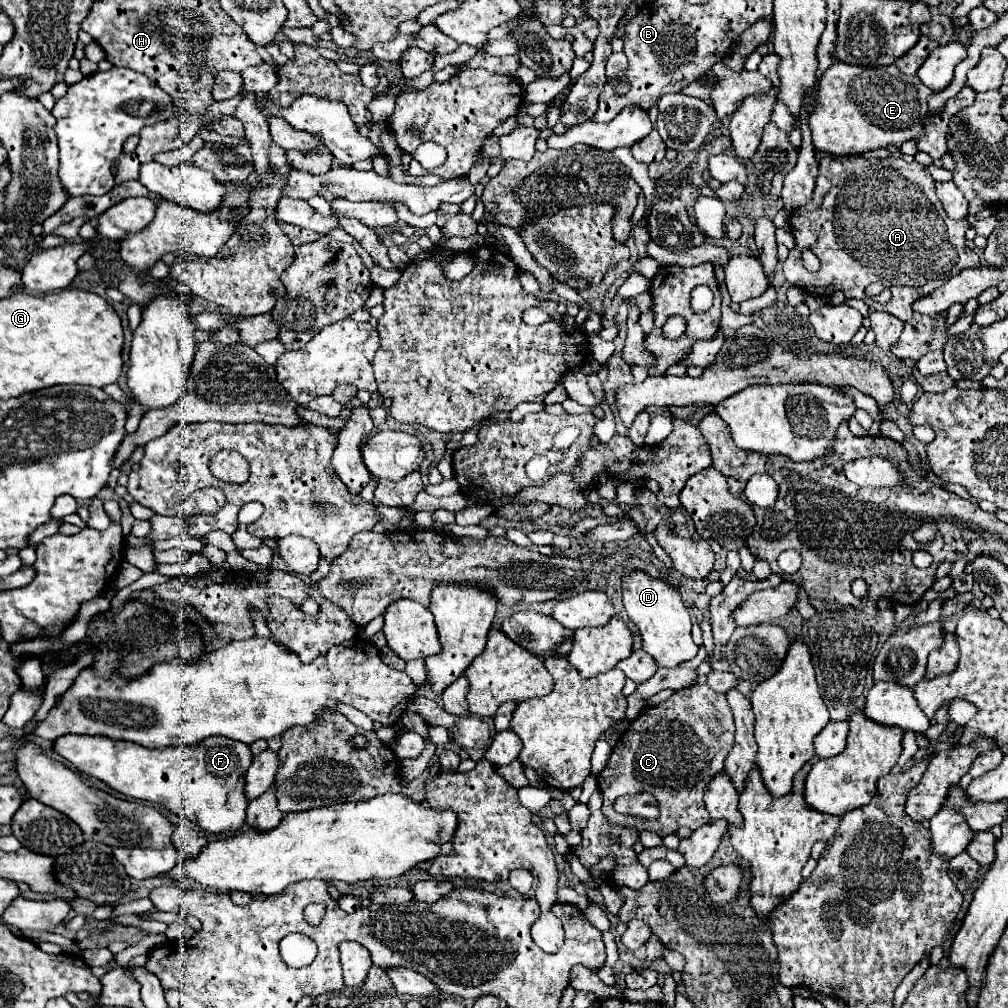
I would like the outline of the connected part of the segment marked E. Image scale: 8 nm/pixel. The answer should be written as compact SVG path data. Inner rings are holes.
M837 61L819 79L815 109L809 115L813 145L817 151L827 151L831 155L857 155L889 145L899 147L923 133L923 119L929 113L927 97L931 93L935 91L927 89L921 81L917 83L917 77L903 75L895 65L887 65L887 69L867 69L861 65L843 65L843 61Z

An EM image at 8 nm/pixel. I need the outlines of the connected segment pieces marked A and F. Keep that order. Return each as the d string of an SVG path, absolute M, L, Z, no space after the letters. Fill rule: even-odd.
M825 155L819 161L819 177L811 203L795 209L789 217L789 225L795 237L795 247L783 263L783 273L793 287L817 297L829 297L833 291L843 291L845 297L857 297L871 309L887 311L905 323L911 319L911 303L915 299L935 291L961 269L977 267L981 263L979 255L965 245L965 231L971 227L969 221L951 221L935 195L933 177L923 169L923 165L907 163L899 157L865 159ZM803 247L811 249L819 257L819 271L811 273L805 269L801 261ZM873 281L881 281L891 289L891 299L887 303L871 303L865 295L865 287Z
M63 735L53 743L53 749L61 757L65 757L69 763L73 763L75 769L103 781L113 791L133 799L151 801L161 807L167 807L183 815L185 819L197 823L201 829L209 833L223 833L223 831L235 833L245 823L245 809L249 805L249 799L245 795L245 773L253 761L253 755L251 755L251 749L241 741L225 739L225 737L209 737L189 747L147 749L137 743L115 741L108 737L97 737L97 735Z

